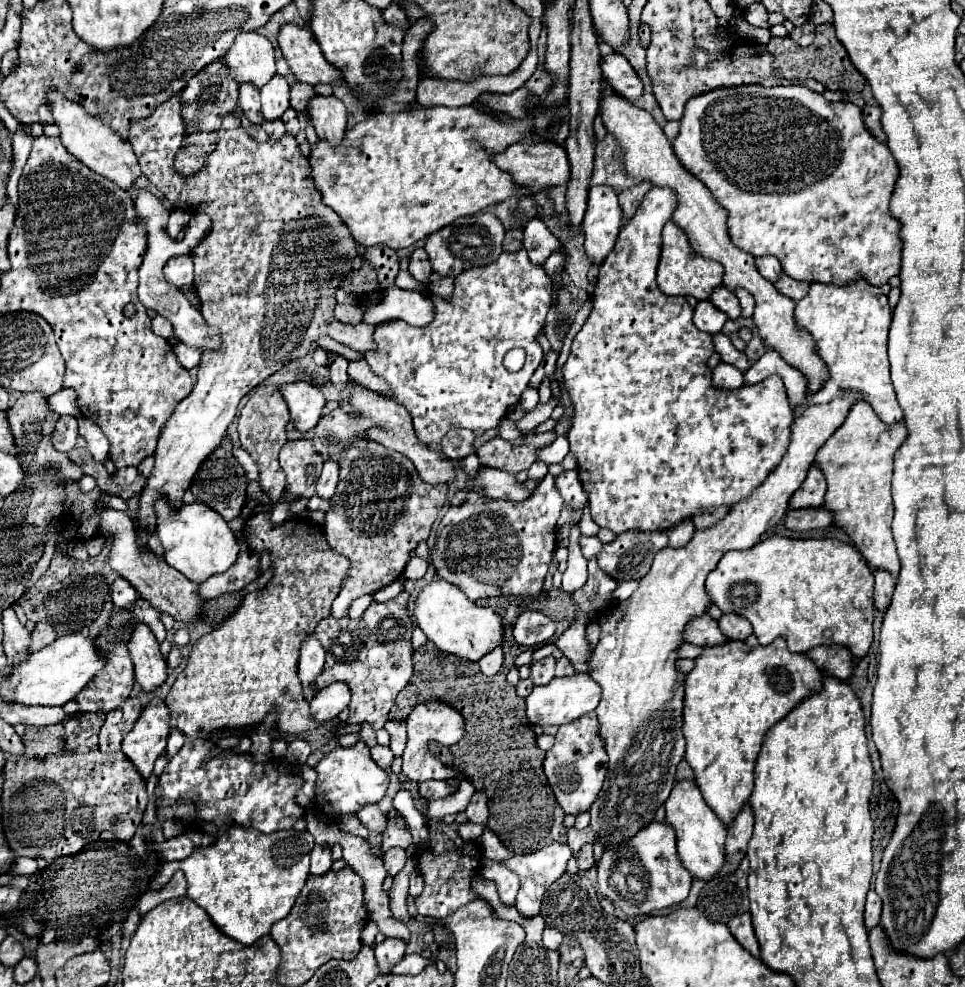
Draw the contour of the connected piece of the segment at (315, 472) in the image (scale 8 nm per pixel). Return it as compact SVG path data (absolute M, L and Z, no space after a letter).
M306 438L288 440L280 450L280 466L286 474L288 492L306 498L316 492L316 480L322 470L322 456L314 450L314 442Z

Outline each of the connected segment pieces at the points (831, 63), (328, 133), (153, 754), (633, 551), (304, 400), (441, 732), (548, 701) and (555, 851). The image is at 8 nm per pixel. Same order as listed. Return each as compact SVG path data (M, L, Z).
M820 24L816 28L816 40L806 46L806 48L796 48L794 52L786 50L786 36L784 38L772 38L768 44L770 54L774 56L774 68L778 74L782 74L784 78L792 78L792 80L804 80L804 78L814 78L818 82L822 82L828 90L840 90L840 92L862 92L864 88L864 76L854 68L854 64L848 58L846 48L838 42L836 34L834 34L834 26L828 24Z
M312 98L312 106L308 104L308 112L312 114L312 124L320 140L338 146L346 136L346 106L338 98Z
M152 698L138 722L122 742L122 752L138 768L144 780L152 774L156 758L164 752L170 734L170 708L164 698Z
M628 530L604 544L602 552L596 556L598 566L618 582L642 578L648 574L656 552L666 544L666 532Z
M290 382L290 384L280 384L278 386L288 410L290 410L290 420L300 432L310 430L322 416L322 406L326 404L324 394L318 386L312 382Z
M428 700L418 704L408 720L406 720L407 727L407 743L402 754L402 772L404 772L411 780L421 783L428 780L447 780L450 778L463 779L464 776L460 772L456 772L454 768L442 764L438 758L432 755L428 749L428 740L436 740L444 746L452 746L456 744L462 736L464 736L464 718L460 716L458 710L450 708L444 702L438 700Z
M572 674L566 678L554 678L546 686L534 686L532 694L526 698L526 714L534 726L562 726L592 712L598 702L600 686L588 674Z
M552 842L552 844L544 846L542 850L512 856L512 858L500 862L502 866L506 866L514 874L518 874L518 878L520 878L520 892L516 896L516 908L518 908L518 912L522 916L530 918L530 916L540 912L540 902L542 902L542 896L544 896L546 888L566 872L566 862L568 862L570 856L572 856L572 850L570 850L570 846L566 842L564 844L562 842Z

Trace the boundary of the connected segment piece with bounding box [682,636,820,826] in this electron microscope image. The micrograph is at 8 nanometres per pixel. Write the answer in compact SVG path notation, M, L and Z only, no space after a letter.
M776 638L770 646L748 646L742 640L728 640L718 646L704 646L702 654L694 658L694 668L684 676L684 710L682 732L686 738L686 762L696 774L696 784L706 804L716 812L722 824L730 824L730 818L748 802L752 794L754 762L762 746L766 730L786 716L806 694L812 694L820 686L820 670L806 658L806 654L794 654L786 646L786 638Z

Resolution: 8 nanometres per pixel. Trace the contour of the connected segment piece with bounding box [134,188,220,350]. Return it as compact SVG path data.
M146 188L138 190L138 196L134 200L134 212L138 216L138 222L142 222L142 226L146 226L146 254L140 266L140 284L138 284L138 298L146 308L156 310L160 316L164 316L166 320L172 322L174 326L174 334L190 346L196 346L200 350L216 350L220 348L220 336L216 328L206 328L202 314L188 302L188 298L172 284L166 282L166 278L162 276L162 268L166 264L166 260L170 256L176 256L180 252L190 252L192 248L198 246L198 242L206 236L206 232L210 230L210 218L206 218L204 214L194 214L190 220L190 232L186 232L184 240L176 242L168 236L166 232L166 224L168 224L168 210L166 206Z

